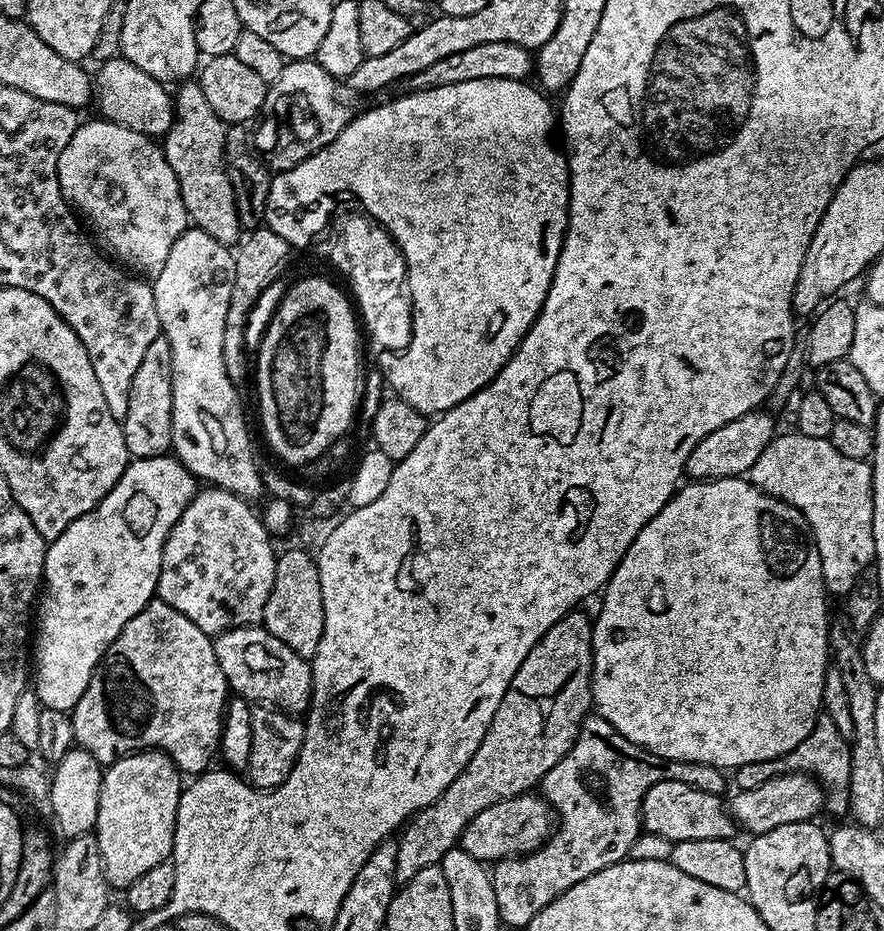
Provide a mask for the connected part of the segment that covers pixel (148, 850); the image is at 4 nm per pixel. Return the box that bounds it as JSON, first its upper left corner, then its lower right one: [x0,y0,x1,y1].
[94,750,182,890]

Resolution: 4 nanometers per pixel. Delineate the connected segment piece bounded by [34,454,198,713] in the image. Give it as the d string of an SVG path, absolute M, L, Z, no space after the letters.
M175 455L133 459L110 494L106 494L106 498L102 498L94 510L70 522L62 535L47 545L42 599L34 620L34 690L43 707L71 713L78 698L86 694L92 671L100 665L109 644L118 638L126 622L130 622L134 614L138 614L154 599L164 543L174 522L182 518L182 510L186 510L197 491L196 477L190 475Z

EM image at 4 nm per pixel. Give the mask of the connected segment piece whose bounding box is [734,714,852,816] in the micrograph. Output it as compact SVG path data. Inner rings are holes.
M820 714L817 715L816 725L812 727L810 734L806 738L802 738L802 742L798 742L798 746L794 746L794 750L778 757L777 760L750 762L746 766L735 769L735 787L754 790L758 786L762 786L762 782L770 782L770 778L785 776L787 772L806 772L809 776L815 776L824 787L827 811L832 811L836 816L845 815L848 812L851 749L849 737L843 736L838 730L838 726L834 726L834 722L830 722L828 716Z

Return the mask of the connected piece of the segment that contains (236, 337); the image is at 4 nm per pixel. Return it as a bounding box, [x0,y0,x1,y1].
[222,226,294,386]

